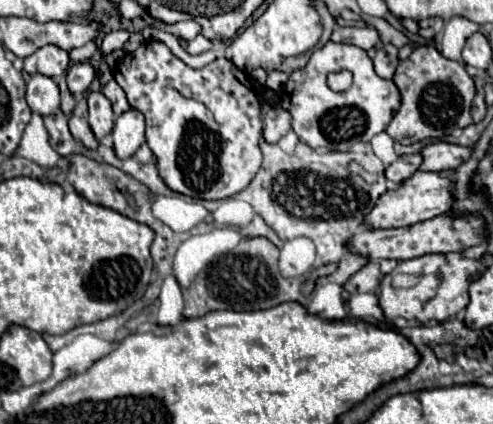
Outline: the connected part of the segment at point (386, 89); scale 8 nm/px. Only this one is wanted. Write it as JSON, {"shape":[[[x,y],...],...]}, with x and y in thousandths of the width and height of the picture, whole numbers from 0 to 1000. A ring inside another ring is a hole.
{"shape":[[[665,99],[649,118],[637,118],[621,160],[588,175],[584,193],[564,217],[564,245],[592,274],[592,307],[617,340],[657,358],[702,358],[730,335],[751,335],[763,316],[783,307],[811,250],[811,217],[795,189],[763,179],[742,118]],[[694,165],[710,165],[718,193],[706,217],[686,222],[665,208],[661,184]]]}

